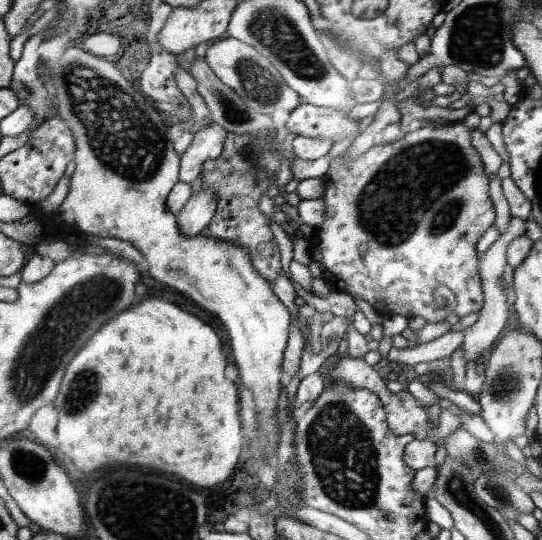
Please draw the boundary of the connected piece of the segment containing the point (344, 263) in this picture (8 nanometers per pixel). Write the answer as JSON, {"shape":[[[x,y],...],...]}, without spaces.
{"shape":[[[441,120],[426,122],[416,131],[402,135],[393,143],[379,141],[374,147],[368,149],[356,158],[348,157],[348,151],[330,161],[328,173],[322,178],[325,186],[325,219],[322,224],[309,231],[312,261],[321,268],[321,277],[330,288],[345,292],[352,296],[361,296],[373,309],[384,318],[394,314],[401,314],[406,318],[421,316],[428,323],[443,322],[447,311],[436,303],[434,292],[438,286],[448,286],[456,296],[454,314],[462,317],[483,307],[483,286],[479,275],[479,258],[477,257],[476,244],[480,237],[493,225],[495,218],[494,205],[489,196],[489,179],[480,159],[480,154],[472,147],[472,132],[474,129],[464,125],[464,122],[446,123]]]}

